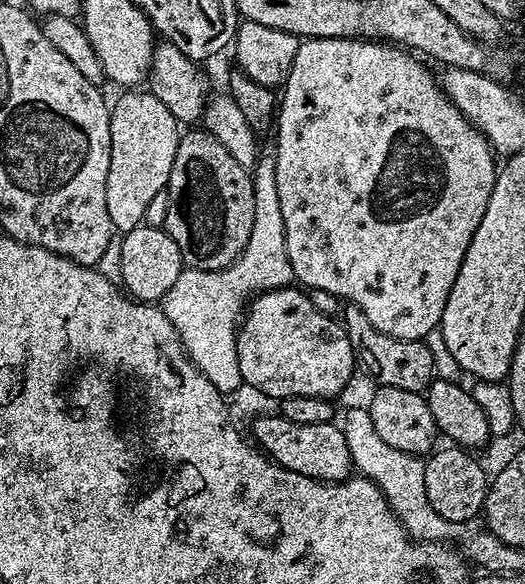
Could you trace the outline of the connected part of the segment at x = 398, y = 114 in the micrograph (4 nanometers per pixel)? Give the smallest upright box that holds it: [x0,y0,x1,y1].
[276,37,496,341]

